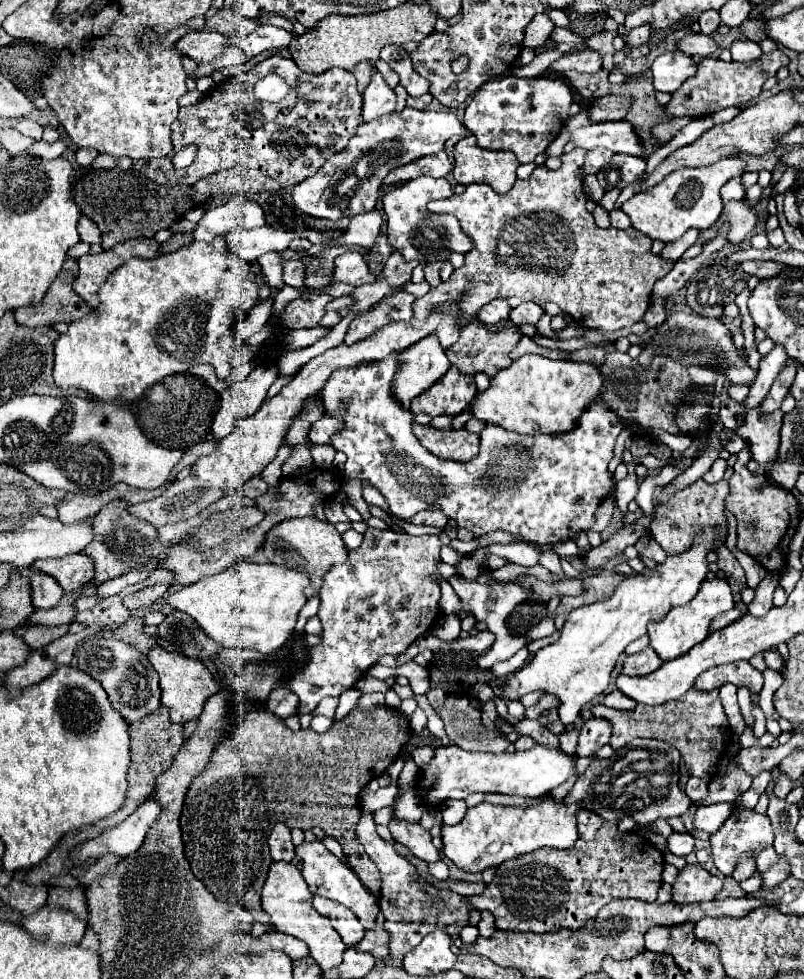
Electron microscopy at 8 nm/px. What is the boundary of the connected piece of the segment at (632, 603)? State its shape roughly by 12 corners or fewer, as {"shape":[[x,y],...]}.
{"shape":[[725,528],[571,610],[561,636],[507,676],[501,698],[535,690],[559,720],[605,692],[625,646],[683,606]]}

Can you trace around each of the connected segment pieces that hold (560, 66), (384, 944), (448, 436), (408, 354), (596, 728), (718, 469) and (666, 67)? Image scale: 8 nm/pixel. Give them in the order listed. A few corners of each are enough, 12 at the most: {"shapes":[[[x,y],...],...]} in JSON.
{"shapes":[[[587,48],[579,54],[565,54],[551,64],[551,72],[597,72],[599,52]],[[367,930],[355,948],[369,952],[375,962],[389,958],[389,934]],[[415,424],[413,434],[433,456],[467,462],[479,434]],[[435,336],[401,354],[401,404],[433,386],[449,360]],[[591,718],[579,732],[577,756],[595,756],[611,738],[611,724]],[[715,460],[711,470],[703,476],[705,482],[723,478],[727,462]],[[681,50],[661,54],[651,70],[655,90],[673,94],[695,76],[697,62]]]}

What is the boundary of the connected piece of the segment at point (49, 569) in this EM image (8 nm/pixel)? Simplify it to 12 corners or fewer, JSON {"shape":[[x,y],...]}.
{"shape":[[83,552],[31,566],[53,576],[65,592],[93,578],[93,560]]}

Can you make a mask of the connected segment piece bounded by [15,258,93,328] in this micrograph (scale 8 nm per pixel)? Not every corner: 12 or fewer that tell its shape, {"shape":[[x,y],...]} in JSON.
{"shape":[[67,258],[39,304],[15,310],[21,326],[71,324],[93,312],[73,292],[77,260]]}

